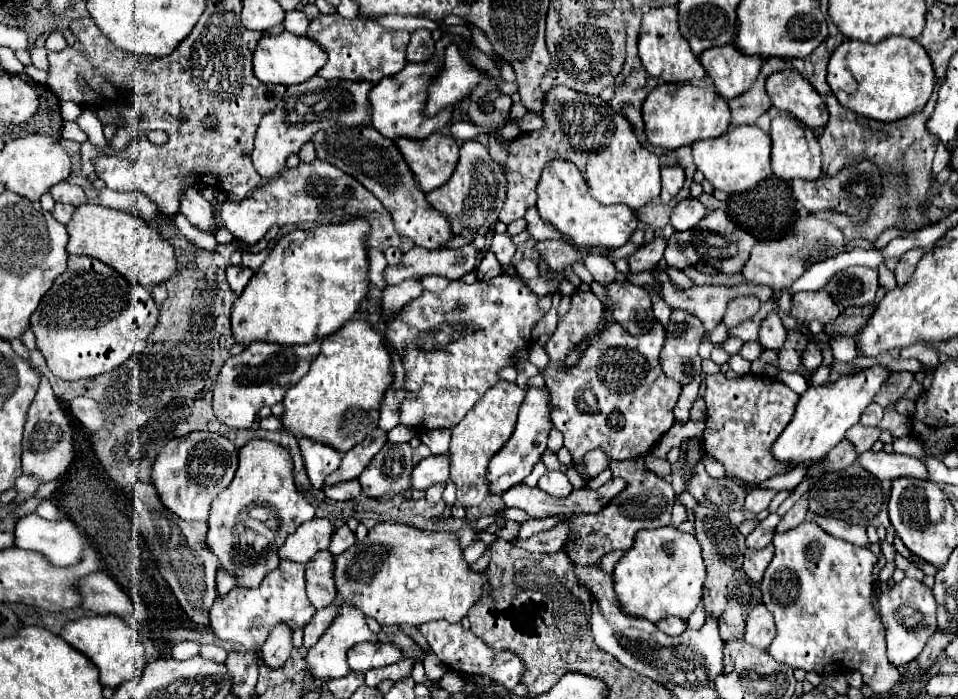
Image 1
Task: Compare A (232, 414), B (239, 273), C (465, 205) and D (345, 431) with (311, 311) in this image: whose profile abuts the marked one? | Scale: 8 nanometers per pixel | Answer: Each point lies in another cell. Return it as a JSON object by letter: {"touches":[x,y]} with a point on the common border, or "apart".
{"A":{"touches":[284,343]},"B":{"touches":[247,283]},"C":"apart","D":{"touches":[339,328]}}

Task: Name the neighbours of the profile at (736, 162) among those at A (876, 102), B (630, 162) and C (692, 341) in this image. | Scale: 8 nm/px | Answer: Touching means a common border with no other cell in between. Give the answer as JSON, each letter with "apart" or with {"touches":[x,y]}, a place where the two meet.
{"A":"apart","B":"apart","C":"apart"}

